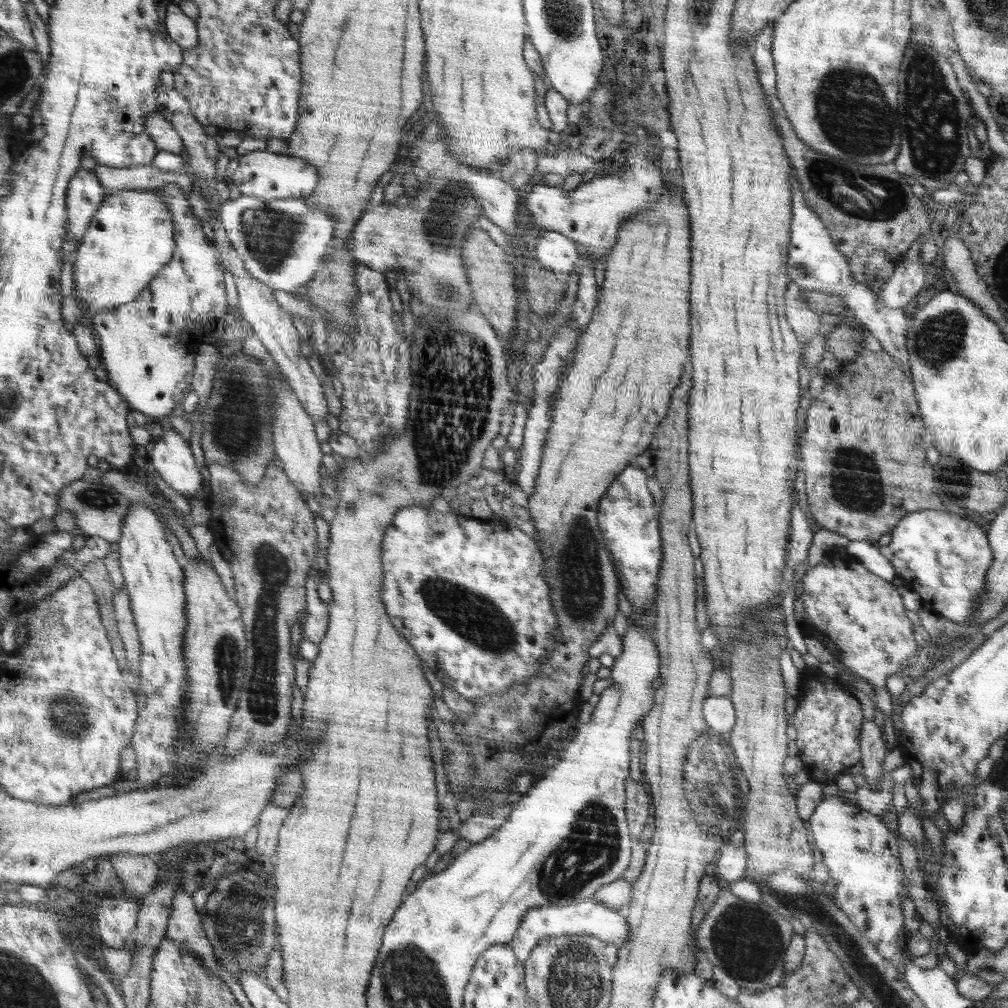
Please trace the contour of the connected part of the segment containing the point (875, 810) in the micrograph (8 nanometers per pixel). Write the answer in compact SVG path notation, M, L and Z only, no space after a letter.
M884 773L884 777L881 778L881 785L882 790L880 790L880 792L875 792L865 787L857 788L856 793L836 790L832 787L831 792L838 792L838 796L854 802L870 814L881 817L884 816L888 808L893 805L892 792L890 792L890 789L892 789L892 785L895 785L895 783L892 782L892 775L890 773Z

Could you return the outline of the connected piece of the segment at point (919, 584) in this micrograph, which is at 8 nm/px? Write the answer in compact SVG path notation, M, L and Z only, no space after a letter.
M926 509L913 512L912 514L909 514L908 517L905 517L904 520L896 526L896 528L891 530L891 542L888 546L880 546L879 551L892 563L899 579L898 582L903 583L908 590L916 592L916 594L921 598L922 608L939 616L942 621L945 618L948 618L948 620L952 620L952 622L959 624L967 622L967 620L973 616L975 608L981 604L981 597L985 594L986 589L986 575L989 572L990 565L993 564L993 550L990 550L988 540L984 538L984 532L974 524L974 521L970 521L970 519L967 518L964 520L960 515L948 510Z

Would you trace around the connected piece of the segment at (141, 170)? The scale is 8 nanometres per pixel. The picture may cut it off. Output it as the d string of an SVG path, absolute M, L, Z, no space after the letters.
M97 164L94 171L109 193L122 190L150 189L157 190L174 180L170 171L162 171L152 164L132 168L112 168Z

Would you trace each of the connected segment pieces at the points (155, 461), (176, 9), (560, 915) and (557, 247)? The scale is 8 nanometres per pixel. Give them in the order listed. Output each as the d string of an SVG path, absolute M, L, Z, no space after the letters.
M166 429L161 437L153 440L149 451L151 465L168 486L188 499L205 496L202 470L195 463L188 442L176 429Z
M171 2L168 6L165 27L169 30L170 38L186 51L193 49L199 43L197 23L186 16L178 4Z
M593 897L575 903L568 902L566 905L539 906L530 909L525 914L517 936L509 942L509 945L514 947L517 958L522 959L522 962L528 961L533 949L536 949L537 944L547 937L590 935L602 939L605 943L612 943L620 949L628 938L628 932L630 932L625 914L625 910L604 906L601 902L596 902Z
M544 231L534 246L532 256L545 269L565 278L573 272L582 254L576 242L558 232Z

